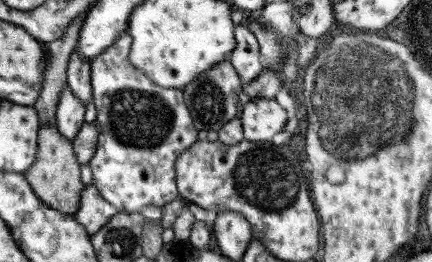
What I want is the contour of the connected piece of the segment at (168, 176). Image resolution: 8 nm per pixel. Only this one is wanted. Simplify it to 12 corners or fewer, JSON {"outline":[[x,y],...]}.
{"outline":[[89,62],[91,184],[118,213],[174,200],[198,131],[181,89]]}

